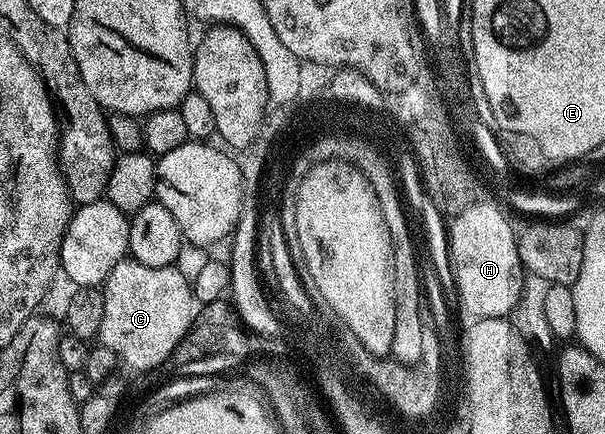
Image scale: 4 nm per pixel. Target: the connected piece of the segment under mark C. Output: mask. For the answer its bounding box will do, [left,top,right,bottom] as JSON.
[99,259,199,369]

